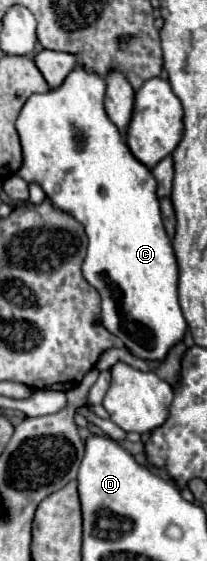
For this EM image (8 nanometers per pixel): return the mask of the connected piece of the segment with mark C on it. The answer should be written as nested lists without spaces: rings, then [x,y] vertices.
[[[75,68],[61,88],[49,90],[47,94],[33,94],[17,118],[23,148],[23,166],[17,174],[27,182],[39,184],[55,208],[83,224],[89,244],[81,272],[101,298],[101,312],[95,324],[117,336],[135,358],[163,362],[169,350],[179,344],[187,332],[187,322],[183,320],[177,300],[177,262],[159,212],[157,180],[151,170],[131,154],[117,126],[107,118],[103,98],[105,80],[83,68]]]

